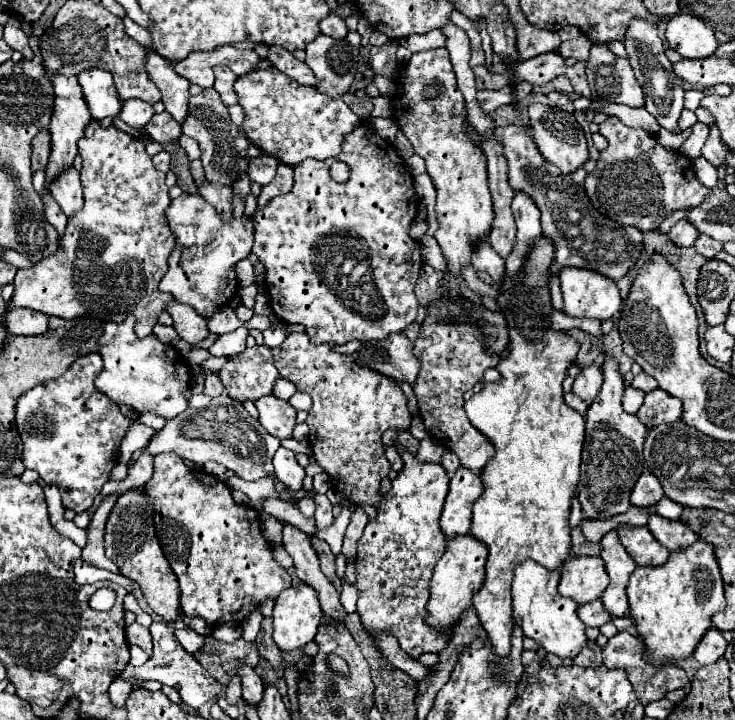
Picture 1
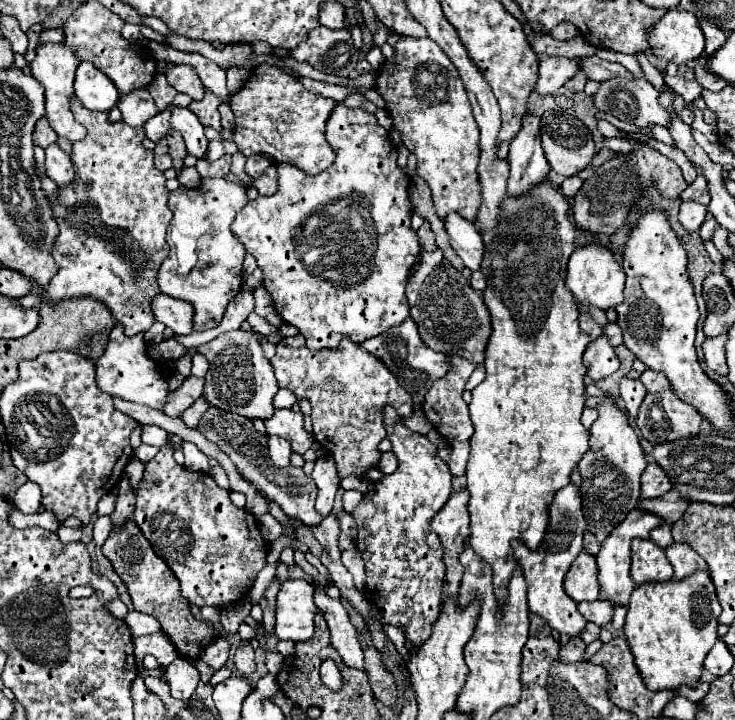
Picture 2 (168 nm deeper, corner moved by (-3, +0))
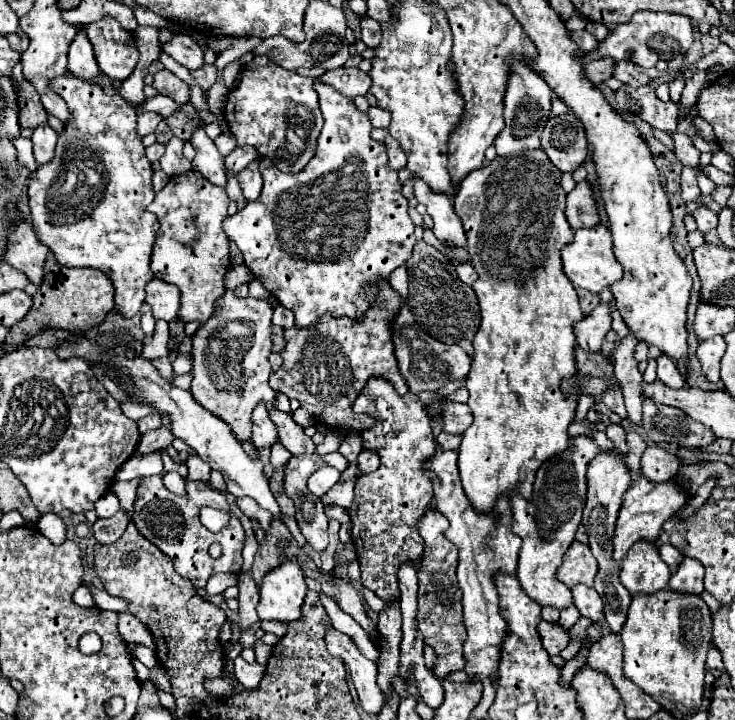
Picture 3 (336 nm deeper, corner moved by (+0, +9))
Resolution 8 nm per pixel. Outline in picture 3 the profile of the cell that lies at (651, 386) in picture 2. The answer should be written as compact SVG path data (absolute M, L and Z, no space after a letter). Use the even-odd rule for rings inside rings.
M659 356L657 358L657 378L667 384L669 388L681 388L685 386L683 374L677 370L677 364L669 356Z

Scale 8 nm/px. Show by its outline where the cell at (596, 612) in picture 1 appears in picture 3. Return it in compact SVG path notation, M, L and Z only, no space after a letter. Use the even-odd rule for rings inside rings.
M575 586L571 592L573 592L573 602L575 602L577 610L581 612L581 616L585 616L593 622L603 620L603 604L601 604L601 598L597 596L595 588Z

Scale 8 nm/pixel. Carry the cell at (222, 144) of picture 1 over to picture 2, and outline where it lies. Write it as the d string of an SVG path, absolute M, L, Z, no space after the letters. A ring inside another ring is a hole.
M206 91L204 99L192 101L188 107L196 113L196 117L200 119L200 123L202 123L204 127L212 127L212 129L216 129L216 131L222 131L218 105L220 105L220 101L216 101L216 97L212 97L212 93Z

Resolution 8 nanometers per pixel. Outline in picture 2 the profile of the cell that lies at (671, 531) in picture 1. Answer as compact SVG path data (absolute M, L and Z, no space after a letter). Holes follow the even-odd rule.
M672 543L666 547L666 557L674 567L674 577L680 579L696 569L706 569L706 561L688 545L688 543Z

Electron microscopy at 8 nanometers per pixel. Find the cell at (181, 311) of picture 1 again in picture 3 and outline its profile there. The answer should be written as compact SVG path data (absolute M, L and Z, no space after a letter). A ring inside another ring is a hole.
M153 278L147 286L145 286L145 302L151 306L151 312L155 316L155 320L173 320L177 316L179 310L179 290L159 278Z

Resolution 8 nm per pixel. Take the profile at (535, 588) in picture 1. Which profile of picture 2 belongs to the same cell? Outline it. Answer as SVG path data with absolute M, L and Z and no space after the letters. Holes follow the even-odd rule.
M570 483L564 489L560 489L560 493L556 493L556 501L552 501L548 537L544 539L544 545L540 545L538 551L532 551L520 541L512 541L514 557L516 557L518 565L522 567L524 579L528 583L528 609L530 609L530 613L542 617L550 625L550 629L558 631L560 635L568 635L568 637L578 637L588 623L580 615L576 601L570 599L564 591L564 575L568 573L572 561L582 551L584 529L586 529L586 519L582 515L580 491Z

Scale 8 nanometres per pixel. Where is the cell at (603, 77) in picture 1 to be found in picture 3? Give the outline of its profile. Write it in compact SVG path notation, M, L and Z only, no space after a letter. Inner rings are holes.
M659 76L659 78L651 80L651 84L641 86L641 88L633 88L633 86L627 86L627 84L625 84L621 90L615 92L615 100L617 100L617 104L619 104L621 110L629 110L629 112L637 114L641 120L649 122L653 128L657 128L657 130L661 130L661 132L667 132L667 134L673 134L673 132L677 130L677 114L679 114L677 104L675 104L675 102L661 102L661 100L655 96L655 88L657 88L659 84L663 84L663 82L669 82L669 80L665 80L663 76Z

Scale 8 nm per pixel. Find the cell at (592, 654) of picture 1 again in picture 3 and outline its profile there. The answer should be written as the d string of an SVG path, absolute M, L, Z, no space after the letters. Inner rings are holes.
M541 620L537 624L537 632L539 632L539 638L541 638L541 644L543 648L547 650L549 656L557 656L567 644L569 644L569 636L563 628L555 626L555 624L549 624L545 620Z

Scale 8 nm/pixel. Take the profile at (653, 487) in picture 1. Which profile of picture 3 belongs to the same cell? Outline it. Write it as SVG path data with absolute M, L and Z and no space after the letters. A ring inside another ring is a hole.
M649 446L641 456L641 474L651 482L665 482L679 472L681 460L677 454L659 446Z

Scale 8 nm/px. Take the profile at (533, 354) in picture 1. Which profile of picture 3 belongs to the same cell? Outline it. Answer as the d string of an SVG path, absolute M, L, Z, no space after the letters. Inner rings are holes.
M529 150L523 154L513 154L513 156L497 156L493 162L485 164L483 168L471 172L463 182L461 188L457 190L457 196L453 200L455 204L455 212L463 222L465 228L465 236L467 236L467 250L471 256L471 264L477 270L479 278L473 284L473 290L477 294L479 300L479 310L481 310L481 326L475 334L473 346L475 346L475 354L473 354L473 362L471 362L471 372L467 376L467 384L465 388L469 390L469 408L473 410L473 424L465 430L463 434L463 442L459 448L459 474L463 480L463 488L465 494L469 496L471 504L479 510L479 512L491 512L493 504L497 502L497 496L507 494L511 496L515 488L519 488L521 496L531 496L533 490L533 480L535 480L535 472L537 468L553 454L561 452L567 448L569 442L569 434L567 428L573 422L575 416L575 408L577 408L577 396L569 396L565 398L559 390L559 380L563 378L573 378L577 376L577 368L575 368L575 356L573 356L573 346L575 346L575 332L573 332L573 324L577 320L583 318L581 308L579 308L579 300L577 300L577 292L573 288L573 284L569 282L569 278L563 274L561 268L561 248L567 246L569 242L573 242L573 230L569 228L567 220L565 220L565 190L561 188L561 172L551 164L551 160L547 158L547 154L543 150Z

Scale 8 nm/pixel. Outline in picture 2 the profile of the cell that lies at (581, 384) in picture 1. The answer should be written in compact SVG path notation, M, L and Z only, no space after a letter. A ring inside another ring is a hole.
M604 335L588 345L584 353L584 365L588 367L588 377L592 381L600 381L602 377L608 377L620 367L618 357Z

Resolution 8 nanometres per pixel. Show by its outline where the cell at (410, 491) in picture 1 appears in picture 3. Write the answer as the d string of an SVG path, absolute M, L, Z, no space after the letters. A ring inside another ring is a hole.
M373 376L367 380L365 388L357 396L353 410L357 414L369 414L375 416L375 426L369 430L361 430L363 438L363 450L371 450L379 454L381 466L373 474L359 476L355 482L355 500L349 508L349 516L353 522L353 542L357 546L357 560L361 568L361 584L369 590L373 590L381 600L389 602L399 598L399 588L397 588L397 568L401 566L401 560L413 560L413 564L421 564L421 536L417 532L417 520L425 514L427 504L433 500L433 474L425 472L423 464L429 456L433 456L433 446L435 446L435 436L431 432L429 424L429 414L415 394L403 394L399 396L393 388L391 382L385 382L379 376Z

